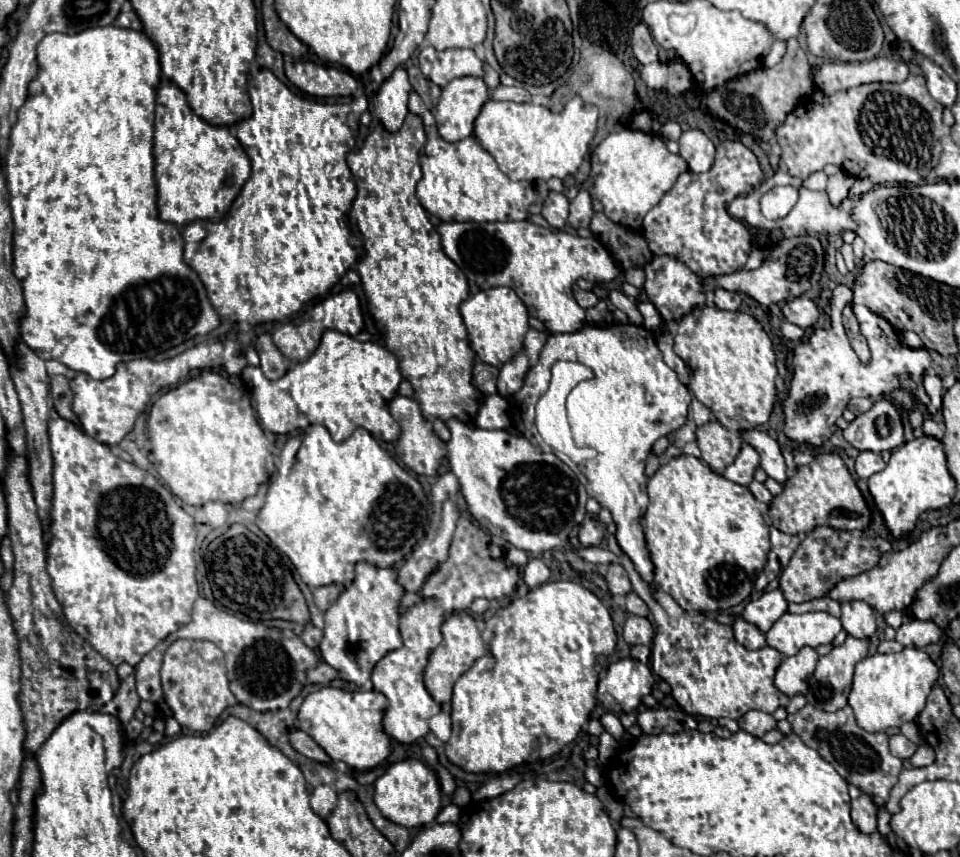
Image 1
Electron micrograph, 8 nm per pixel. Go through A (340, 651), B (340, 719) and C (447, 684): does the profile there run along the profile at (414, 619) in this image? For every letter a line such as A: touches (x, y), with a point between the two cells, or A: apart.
A: touches (388, 652)
B: touches (384, 712)
C: touches (431, 653)

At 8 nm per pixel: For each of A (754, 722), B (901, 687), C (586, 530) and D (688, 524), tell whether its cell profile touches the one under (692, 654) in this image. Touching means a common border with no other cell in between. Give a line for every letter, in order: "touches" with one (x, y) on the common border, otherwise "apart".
A: touches (754, 709)
B: apart
C: touches (589, 546)
D: touches (698, 610)

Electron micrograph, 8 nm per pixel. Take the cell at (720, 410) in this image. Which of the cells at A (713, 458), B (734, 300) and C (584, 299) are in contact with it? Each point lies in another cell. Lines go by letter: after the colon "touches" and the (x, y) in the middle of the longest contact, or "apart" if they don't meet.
A: touches (727, 428)
B: touches (728, 310)
C: apart

